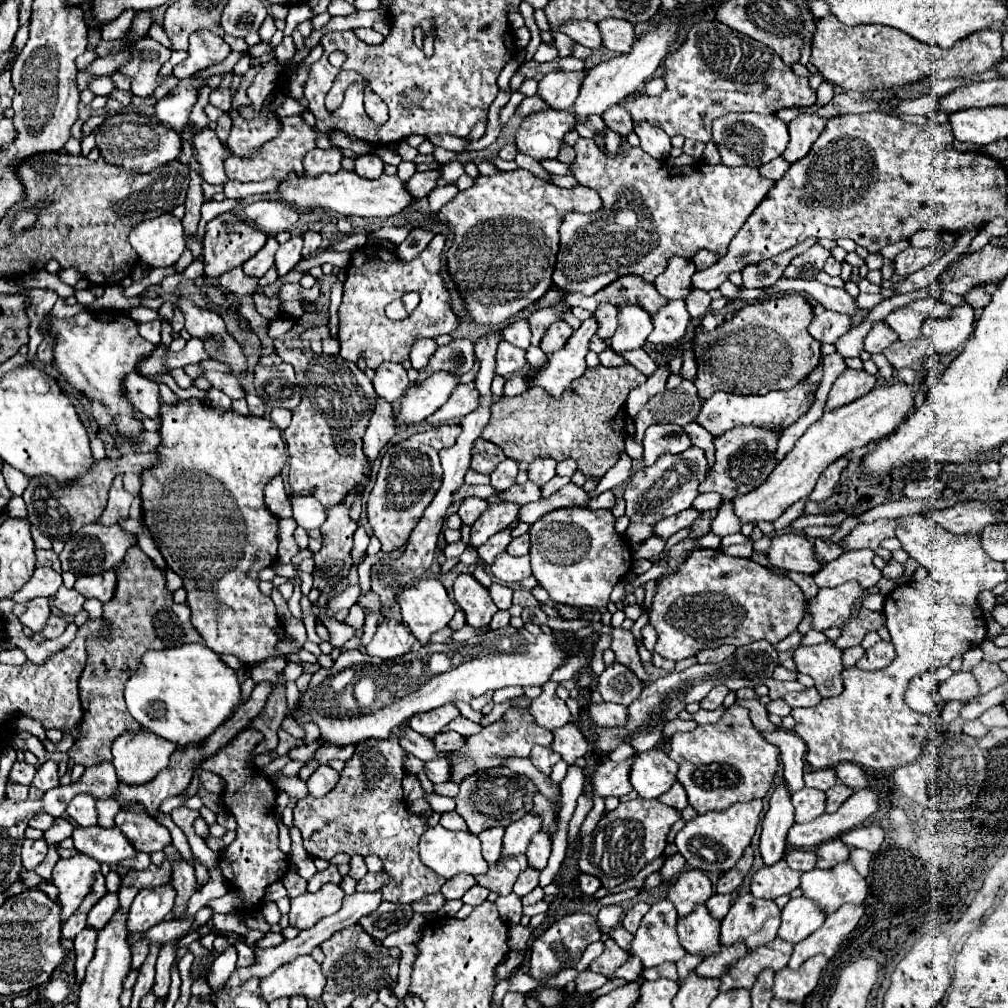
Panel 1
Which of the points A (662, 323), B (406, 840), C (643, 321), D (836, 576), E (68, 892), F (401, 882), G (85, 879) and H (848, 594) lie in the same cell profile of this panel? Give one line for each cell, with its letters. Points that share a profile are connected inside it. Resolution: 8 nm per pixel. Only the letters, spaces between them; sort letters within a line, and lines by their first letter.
A
B F
C
D
E G
H

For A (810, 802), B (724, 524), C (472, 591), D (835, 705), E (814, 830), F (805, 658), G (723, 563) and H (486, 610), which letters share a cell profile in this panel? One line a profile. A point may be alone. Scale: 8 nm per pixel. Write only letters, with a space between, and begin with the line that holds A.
A
B
C H
D
E
F
G

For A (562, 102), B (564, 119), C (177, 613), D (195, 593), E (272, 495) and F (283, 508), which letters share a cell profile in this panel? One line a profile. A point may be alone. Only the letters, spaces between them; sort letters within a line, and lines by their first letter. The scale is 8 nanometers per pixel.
A
B
C
D
E F

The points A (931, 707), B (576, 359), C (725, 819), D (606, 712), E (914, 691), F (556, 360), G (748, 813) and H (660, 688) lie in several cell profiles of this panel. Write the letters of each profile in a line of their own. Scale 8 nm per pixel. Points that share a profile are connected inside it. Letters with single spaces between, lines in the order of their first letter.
A E
B F
C G
D
H

